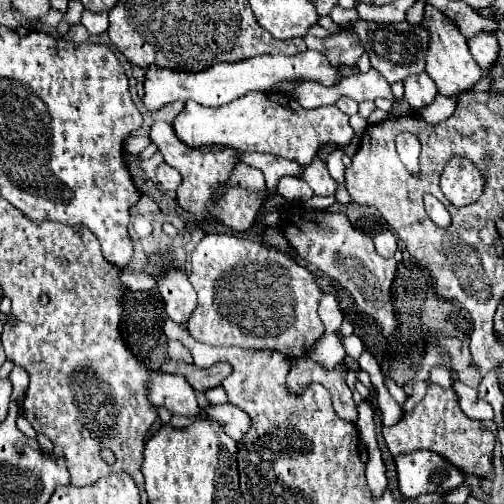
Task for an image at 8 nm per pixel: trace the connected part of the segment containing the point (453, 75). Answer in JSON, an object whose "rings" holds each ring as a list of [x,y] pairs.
{"rings":[[[426,4],[422,28],[426,28],[430,34],[426,72],[436,82],[438,92],[442,96],[456,96],[464,90],[470,90],[482,78],[482,68],[476,64],[476,60],[472,60],[472,54],[468,52],[468,46],[466,46],[466,38],[462,36],[458,26],[448,16],[444,16],[440,10]]]}

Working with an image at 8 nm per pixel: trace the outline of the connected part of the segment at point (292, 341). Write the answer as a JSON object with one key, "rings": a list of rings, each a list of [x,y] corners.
{"rings":[[[206,234],[194,248],[192,256],[190,256],[190,262],[192,262],[192,272],[190,272],[190,284],[194,286],[196,294],[198,294],[198,306],[194,310],[194,314],[190,316],[188,320],[188,332],[190,336],[196,340],[196,342],[202,342],[202,344],[210,344],[210,346],[240,346],[240,348],[252,348],[252,350],[276,350],[288,358],[300,358],[300,356],[306,356],[306,352],[310,350],[310,346],[324,334],[324,326],[322,326],[322,320],[318,318],[318,306],[320,306],[320,300],[324,296],[324,292],[320,290],[320,286],[316,284],[316,276],[296,264],[290,256],[274,250],[274,248],[266,248],[262,246],[258,240],[250,240],[250,238],[238,238],[234,234]]]}

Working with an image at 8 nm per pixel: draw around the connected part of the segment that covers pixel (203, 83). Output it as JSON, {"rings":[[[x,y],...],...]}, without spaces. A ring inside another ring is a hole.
{"rings":[[[306,50],[298,56],[256,56],[250,60],[234,62],[234,64],[216,64],[202,72],[176,72],[168,68],[148,66],[144,80],[144,106],[150,112],[160,110],[162,106],[176,100],[194,100],[202,106],[222,106],[228,104],[248,92],[264,92],[272,90],[276,82],[282,80],[312,80],[320,84],[336,84],[340,80],[338,70],[330,68],[328,60],[320,56],[320,52]]]}

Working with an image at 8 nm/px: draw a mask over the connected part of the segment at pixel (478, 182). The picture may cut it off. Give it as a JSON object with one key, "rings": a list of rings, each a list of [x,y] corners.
{"rings":[[[452,156],[440,174],[440,190],[454,206],[468,206],[476,202],[486,186],[486,176],[460,156]]]}

